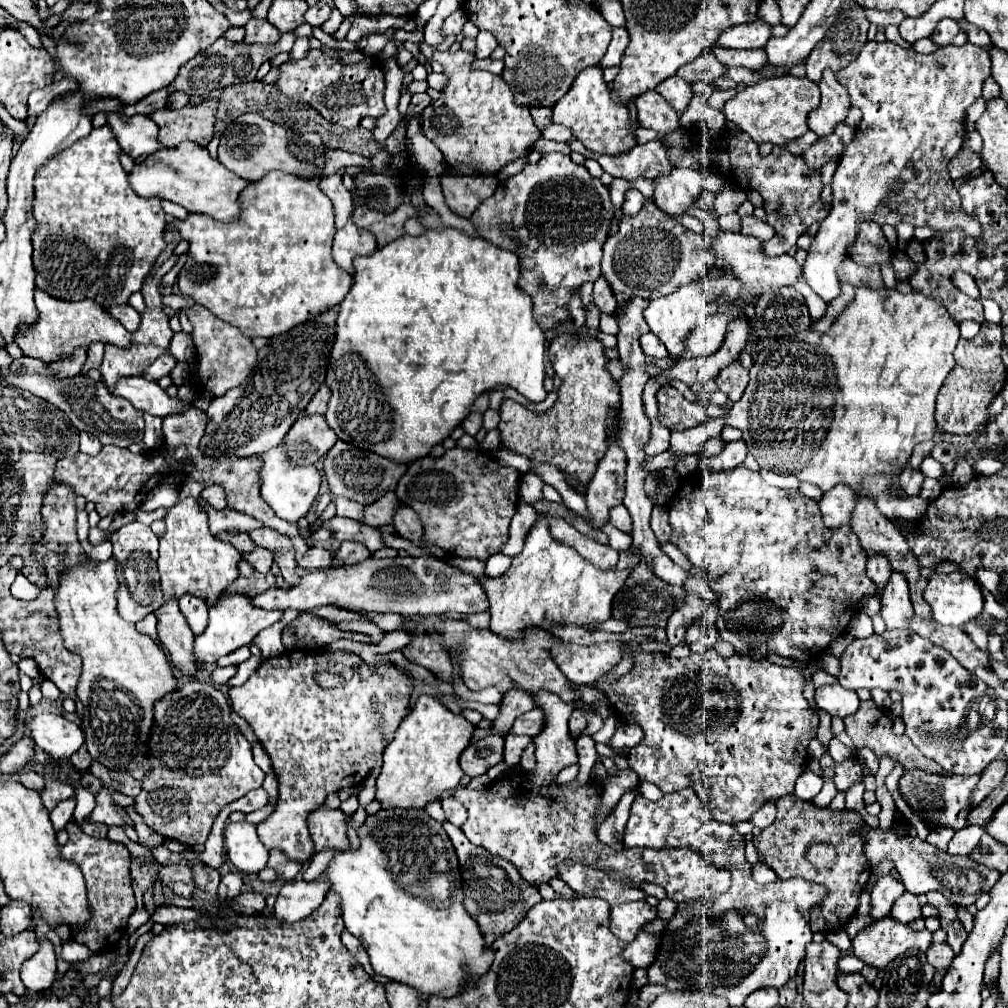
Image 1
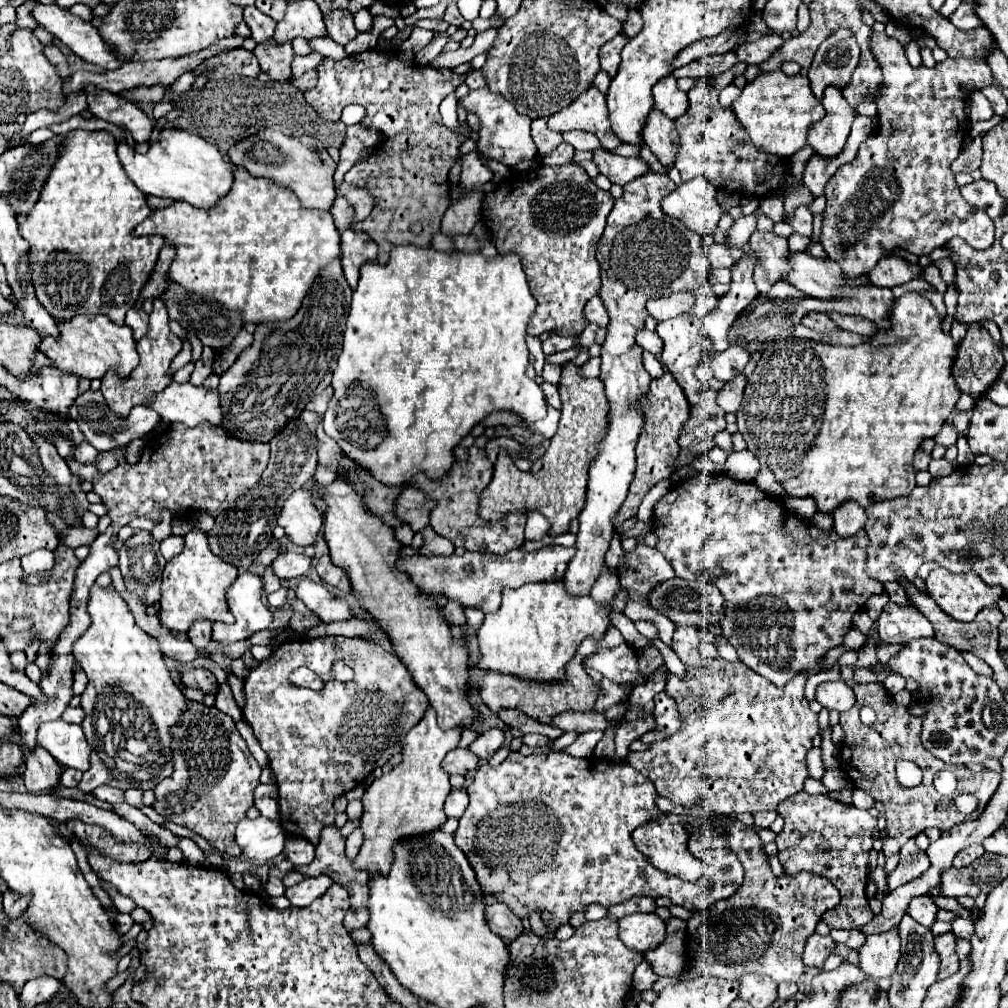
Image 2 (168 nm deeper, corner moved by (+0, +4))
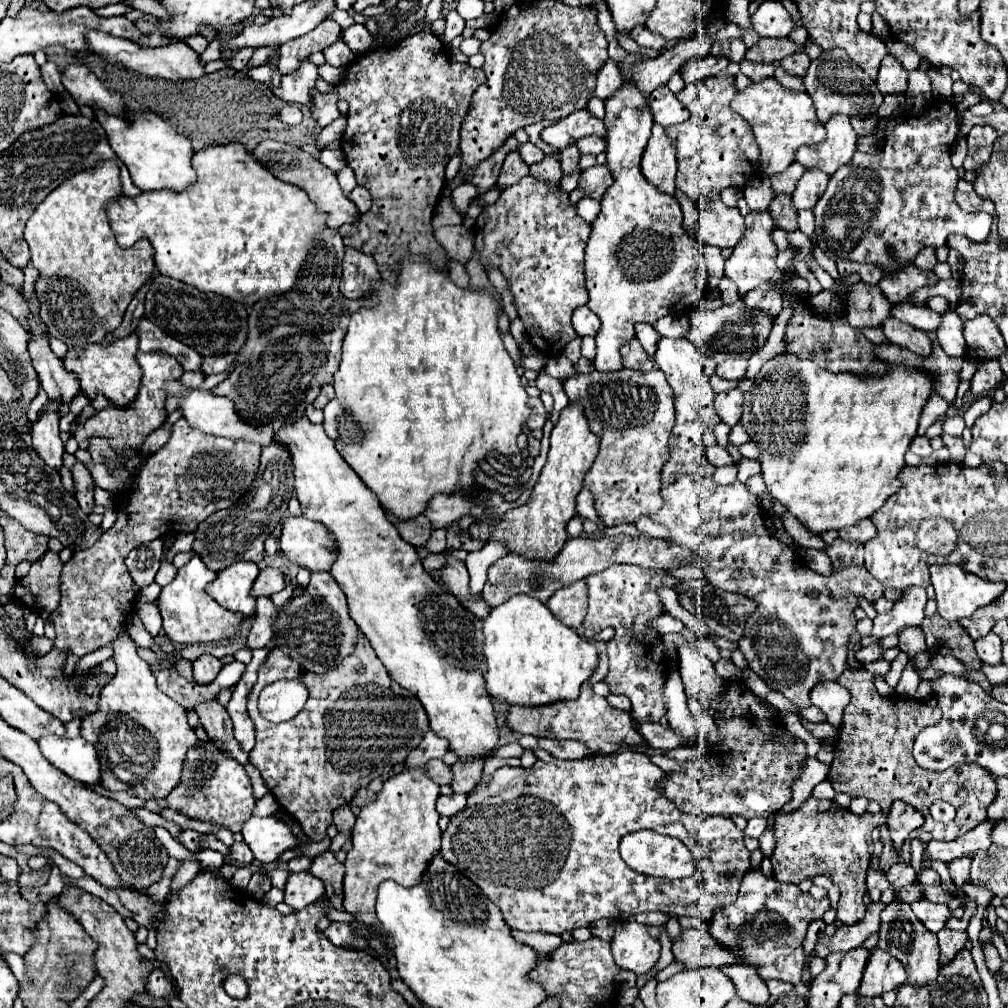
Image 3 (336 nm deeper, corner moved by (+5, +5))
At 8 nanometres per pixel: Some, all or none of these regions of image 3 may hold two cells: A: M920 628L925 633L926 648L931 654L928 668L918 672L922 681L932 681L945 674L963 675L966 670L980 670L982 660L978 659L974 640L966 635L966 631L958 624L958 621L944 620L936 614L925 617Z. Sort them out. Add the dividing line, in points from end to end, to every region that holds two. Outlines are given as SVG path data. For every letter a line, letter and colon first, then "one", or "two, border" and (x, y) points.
A: two, border (931, 654), (942, 653), (952, 655), (966, 669)

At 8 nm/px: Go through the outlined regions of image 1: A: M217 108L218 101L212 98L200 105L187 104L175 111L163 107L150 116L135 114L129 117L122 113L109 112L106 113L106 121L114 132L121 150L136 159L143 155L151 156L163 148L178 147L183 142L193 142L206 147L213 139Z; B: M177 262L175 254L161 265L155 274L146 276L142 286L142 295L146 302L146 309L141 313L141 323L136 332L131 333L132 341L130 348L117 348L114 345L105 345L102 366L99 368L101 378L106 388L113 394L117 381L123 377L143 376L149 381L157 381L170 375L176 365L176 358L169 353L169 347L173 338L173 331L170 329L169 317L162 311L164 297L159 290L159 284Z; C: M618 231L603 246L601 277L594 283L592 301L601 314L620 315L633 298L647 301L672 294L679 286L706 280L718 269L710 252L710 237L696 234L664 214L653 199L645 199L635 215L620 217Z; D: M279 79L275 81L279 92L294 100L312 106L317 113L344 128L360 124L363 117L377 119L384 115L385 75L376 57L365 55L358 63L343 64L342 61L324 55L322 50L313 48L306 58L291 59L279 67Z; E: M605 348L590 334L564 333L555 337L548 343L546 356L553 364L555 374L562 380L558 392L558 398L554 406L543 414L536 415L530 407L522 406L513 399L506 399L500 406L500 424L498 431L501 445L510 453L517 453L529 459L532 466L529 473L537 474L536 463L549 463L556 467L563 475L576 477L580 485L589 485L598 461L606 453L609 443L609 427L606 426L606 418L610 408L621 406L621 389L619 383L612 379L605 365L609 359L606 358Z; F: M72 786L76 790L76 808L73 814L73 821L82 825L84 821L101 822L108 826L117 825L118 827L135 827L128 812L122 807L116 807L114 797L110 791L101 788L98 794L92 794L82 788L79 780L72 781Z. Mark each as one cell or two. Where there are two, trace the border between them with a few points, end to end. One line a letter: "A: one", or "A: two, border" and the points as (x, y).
A: two, border (150, 116), (158, 128), (158, 141), (163, 147)
B: two, border (168, 353), (165, 352), (158, 356), (145, 369), (143, 376)
C: two, border (601, 276), (612, 289), (615, 298), (616, 314)
D: one
E: one
F: two, border (95, 794), (95, 805), (87, 820)

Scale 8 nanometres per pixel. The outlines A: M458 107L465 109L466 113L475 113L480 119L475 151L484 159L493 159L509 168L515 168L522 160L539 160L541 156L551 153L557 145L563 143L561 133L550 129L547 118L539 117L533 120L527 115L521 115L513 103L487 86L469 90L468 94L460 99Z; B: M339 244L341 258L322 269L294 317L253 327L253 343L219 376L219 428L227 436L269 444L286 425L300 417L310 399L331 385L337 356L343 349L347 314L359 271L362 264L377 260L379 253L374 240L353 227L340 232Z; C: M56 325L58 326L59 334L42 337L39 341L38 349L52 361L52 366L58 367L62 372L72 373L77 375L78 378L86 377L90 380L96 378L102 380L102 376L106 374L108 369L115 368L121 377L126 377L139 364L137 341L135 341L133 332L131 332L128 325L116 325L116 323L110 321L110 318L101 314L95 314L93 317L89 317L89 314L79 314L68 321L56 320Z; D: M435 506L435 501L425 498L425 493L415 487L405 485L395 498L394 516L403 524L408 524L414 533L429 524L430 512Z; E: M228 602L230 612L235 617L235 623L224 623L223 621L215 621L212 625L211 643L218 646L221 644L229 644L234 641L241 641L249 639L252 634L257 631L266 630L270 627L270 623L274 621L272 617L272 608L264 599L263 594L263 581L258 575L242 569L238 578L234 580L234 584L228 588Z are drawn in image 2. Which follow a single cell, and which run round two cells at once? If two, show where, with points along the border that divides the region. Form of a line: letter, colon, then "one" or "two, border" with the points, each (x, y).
A: two, border (533, 120), (530, 123), (530, 135), (536, 147), (537, 158)
B: two, border (340, 259), (342, 273), (347, 284), (352, 289)
C: one
D: one
E: one

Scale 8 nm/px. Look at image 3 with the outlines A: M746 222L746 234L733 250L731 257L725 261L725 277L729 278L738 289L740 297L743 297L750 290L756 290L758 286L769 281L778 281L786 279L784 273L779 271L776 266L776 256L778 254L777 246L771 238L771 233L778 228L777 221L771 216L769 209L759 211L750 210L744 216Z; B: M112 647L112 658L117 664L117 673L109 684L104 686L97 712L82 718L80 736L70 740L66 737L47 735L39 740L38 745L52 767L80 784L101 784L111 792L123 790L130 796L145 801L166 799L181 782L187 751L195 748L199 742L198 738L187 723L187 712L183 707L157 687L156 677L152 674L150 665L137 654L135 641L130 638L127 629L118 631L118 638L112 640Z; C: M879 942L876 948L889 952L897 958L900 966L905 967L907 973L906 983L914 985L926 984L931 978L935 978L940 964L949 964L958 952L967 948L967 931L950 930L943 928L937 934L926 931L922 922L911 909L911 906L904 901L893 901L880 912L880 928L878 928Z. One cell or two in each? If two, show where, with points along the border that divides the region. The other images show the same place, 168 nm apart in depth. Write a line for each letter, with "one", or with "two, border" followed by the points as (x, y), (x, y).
A: one
B: two, border (80, 736), (84, 737), (96, 750), (100, 763), (101, 783)
C: two, border (936, 934), (937, 947), (939, 949), (938, 961), (940, 963)

